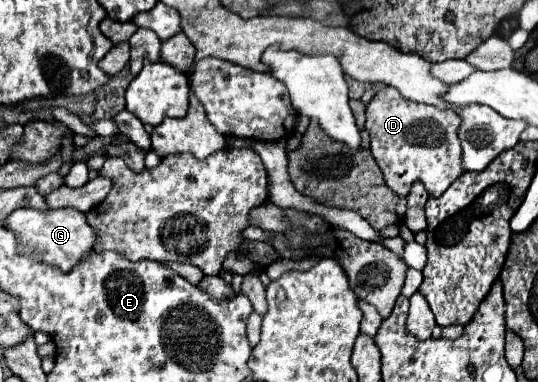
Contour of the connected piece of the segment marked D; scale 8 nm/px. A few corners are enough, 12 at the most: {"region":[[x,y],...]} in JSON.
{"region":[[390,86],[366,108],[386,186],[440,198],[464,172],[458,114]]}

